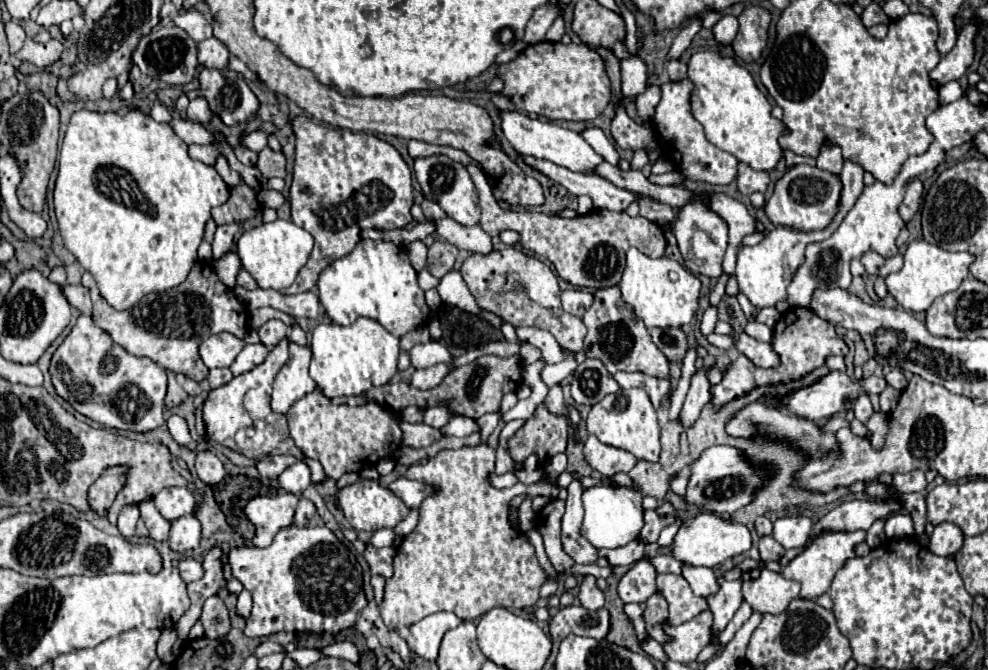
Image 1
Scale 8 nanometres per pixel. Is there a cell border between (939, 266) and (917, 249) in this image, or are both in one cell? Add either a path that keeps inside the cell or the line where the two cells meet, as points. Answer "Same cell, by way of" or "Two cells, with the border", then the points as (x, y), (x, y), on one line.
Same cell, by way of (928, 269)

